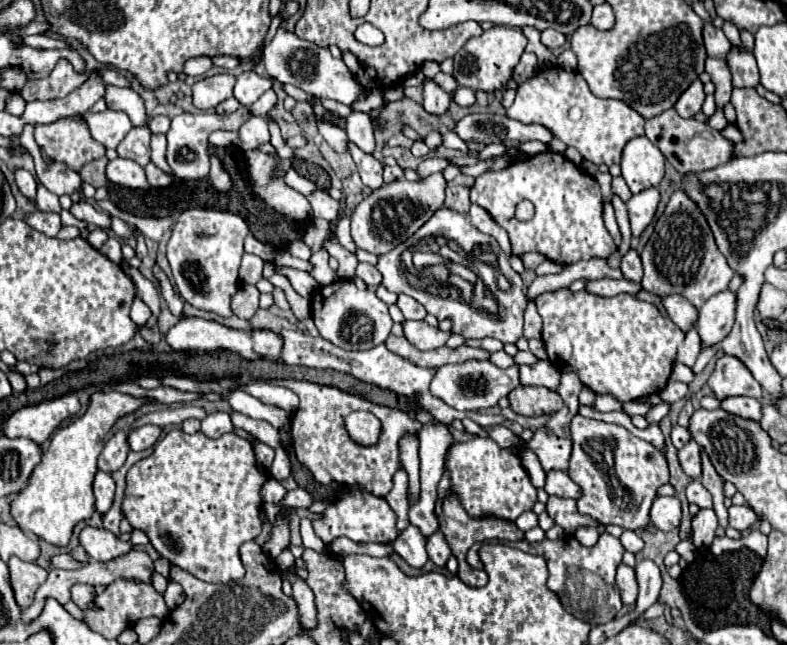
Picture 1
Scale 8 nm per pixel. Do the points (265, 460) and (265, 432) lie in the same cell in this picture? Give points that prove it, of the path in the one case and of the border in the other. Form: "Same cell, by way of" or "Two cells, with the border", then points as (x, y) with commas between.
Two cells, with the border (254, 439), (258, 439), (259, 441), (261, 441), (261, 443), (265, 443), (265, 445), (272, 447), (274, 450)

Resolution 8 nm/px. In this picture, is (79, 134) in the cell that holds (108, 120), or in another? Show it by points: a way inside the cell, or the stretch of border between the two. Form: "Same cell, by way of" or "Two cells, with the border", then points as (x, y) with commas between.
Two cells, with the border (84, 116), (93, 139), (102, 143), (106, 149)

